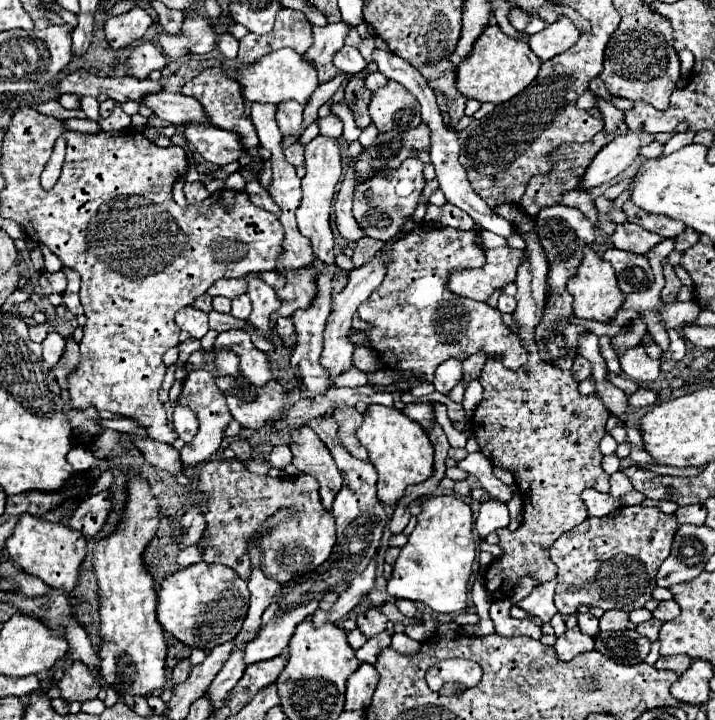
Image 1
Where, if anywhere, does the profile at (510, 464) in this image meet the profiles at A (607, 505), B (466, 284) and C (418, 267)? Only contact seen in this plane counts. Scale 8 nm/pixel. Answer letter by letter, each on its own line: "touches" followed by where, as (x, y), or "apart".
A: touches (584, 503)
B: touches (520, 265)
C: touches (522, 365)

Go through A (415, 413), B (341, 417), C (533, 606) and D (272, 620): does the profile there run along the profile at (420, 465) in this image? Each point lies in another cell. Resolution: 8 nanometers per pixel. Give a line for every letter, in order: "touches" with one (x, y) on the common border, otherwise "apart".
A: touches (414, 419)
B: touches (359, 440)
C: apart
D: touches (376, 482)

